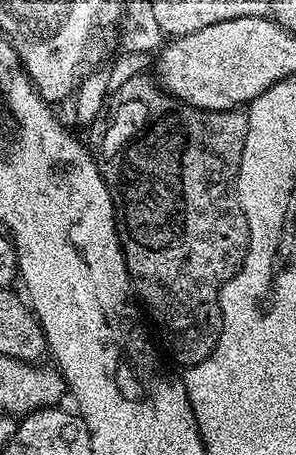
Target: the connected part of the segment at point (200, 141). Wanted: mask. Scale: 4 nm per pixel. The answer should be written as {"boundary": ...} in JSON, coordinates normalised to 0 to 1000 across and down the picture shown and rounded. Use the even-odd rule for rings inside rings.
{"boundary":[[[456,163],[405,185],[402,215],[429,226],[378,255],[375,270],[365,273],[361,288],[348,295],[348,341],[338,336],[328,354],[334,376],[348,380],[348,393],[389,451],[389,497],[402,505],[402,532],[416,538],[416,569],[443,609],[453,644],[490,681],[490,670],[497,670],[514,703],[537,714],[537,725],[551,732],[554,747],[578,758],[581,774],[618,793],[618,800],[655,800],[713,780],[733,756],[747,723],[740,637],[777,611],[794,609],[834,560],[841,492],[828,484],[828,466],[807,453],[807,437],[794,431],[794,389],[807,382],[814,334],[828,334],[828,299],[841,290],[841,273],[831,248],[807,237],[682,242],[662,233],[598,229],[595,218],[541,196],[520,169],[510,171],[493,171],[483,163]]]}

